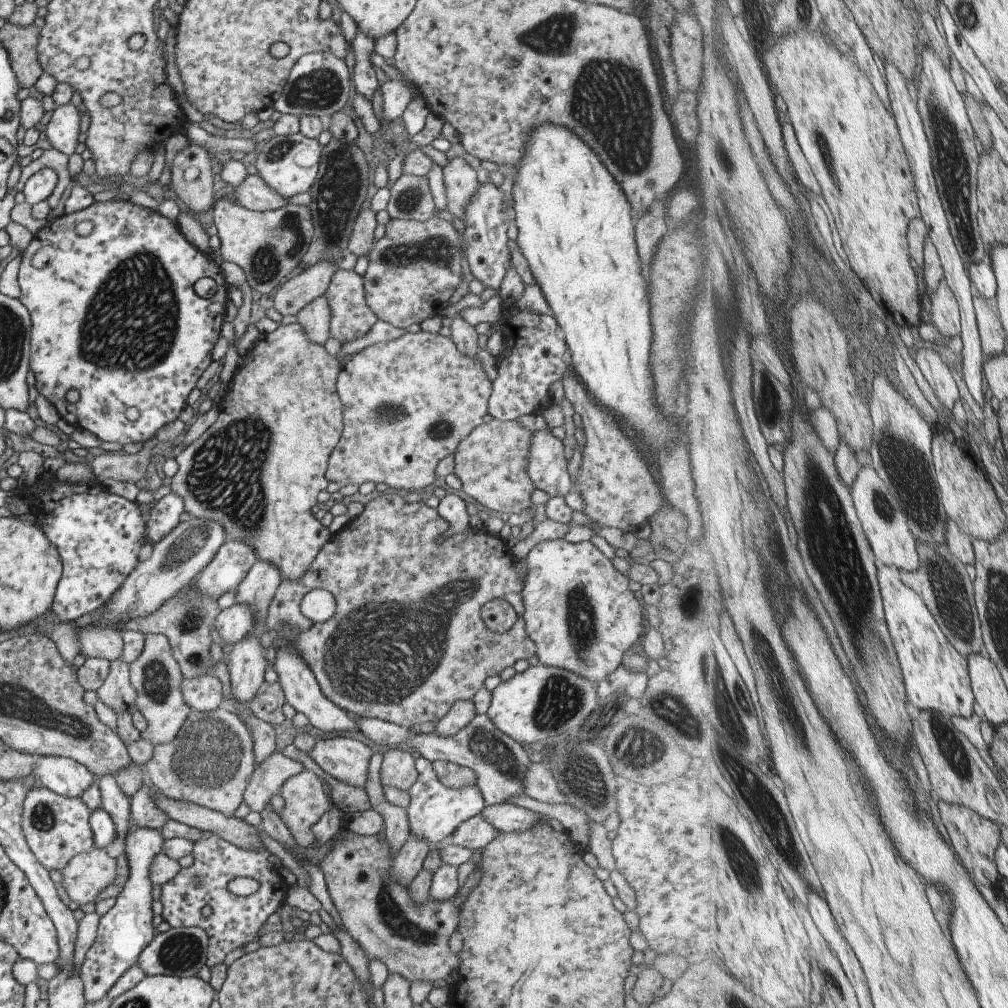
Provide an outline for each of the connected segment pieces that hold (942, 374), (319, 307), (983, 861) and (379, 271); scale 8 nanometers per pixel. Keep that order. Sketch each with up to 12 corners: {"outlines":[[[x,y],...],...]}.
{"outlines":[[[917,347],[916,364],[948,409],[962,400],[945,360]],[[323,293],[297,312],[311,344],[329,338],[329,304]],[[939,800],[940,820],[968,873],[997,886],[996,822]],[[390,218],[362,276],[377,319],[405,330],[462,282],[451,222]]]}

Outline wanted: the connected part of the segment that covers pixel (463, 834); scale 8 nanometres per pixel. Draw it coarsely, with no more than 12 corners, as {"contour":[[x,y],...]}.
{"contour":[[475,815],[445,841],[477,853],[497,832]]}

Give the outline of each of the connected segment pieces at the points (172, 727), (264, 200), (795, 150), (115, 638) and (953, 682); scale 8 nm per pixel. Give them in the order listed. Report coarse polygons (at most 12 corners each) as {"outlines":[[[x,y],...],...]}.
{"outlines":[[[145,634],[128,665],[153,747],[173,740],[190,708],[165,636]],[[256,174],[227,192],[255,212],[287,203]],[[792,122],[782,128],[785,144],[803,190],[822,194]],[[85,628],[76,632],[84,658],[109,662],[121,656],[119,630]],[[897,567],[881,592],[907,701],[971,718],[967,658]]]}

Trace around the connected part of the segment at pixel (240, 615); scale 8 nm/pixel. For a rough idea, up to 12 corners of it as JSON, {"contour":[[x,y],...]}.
{"contour":[[233,603],[220,610],[213,629],[233,646],[253,626],[253,612]]}

